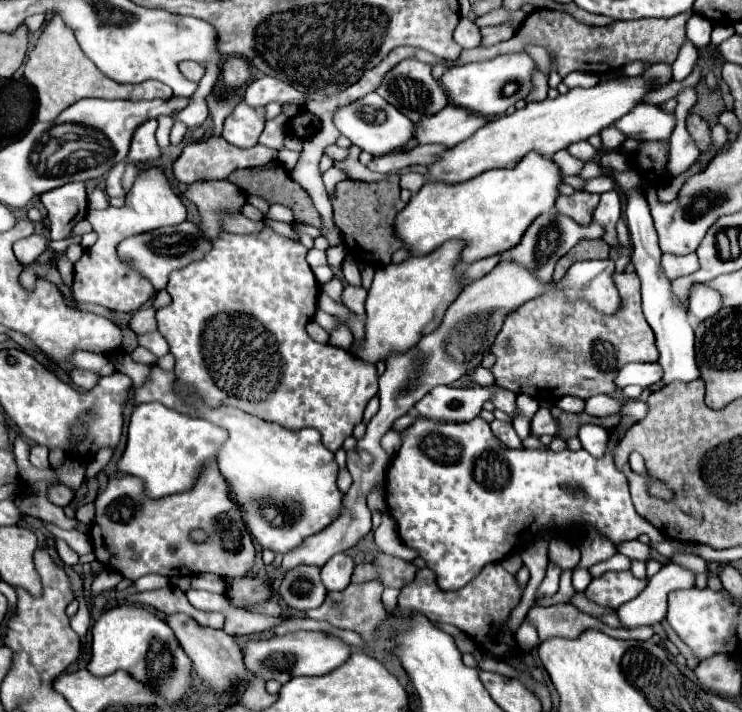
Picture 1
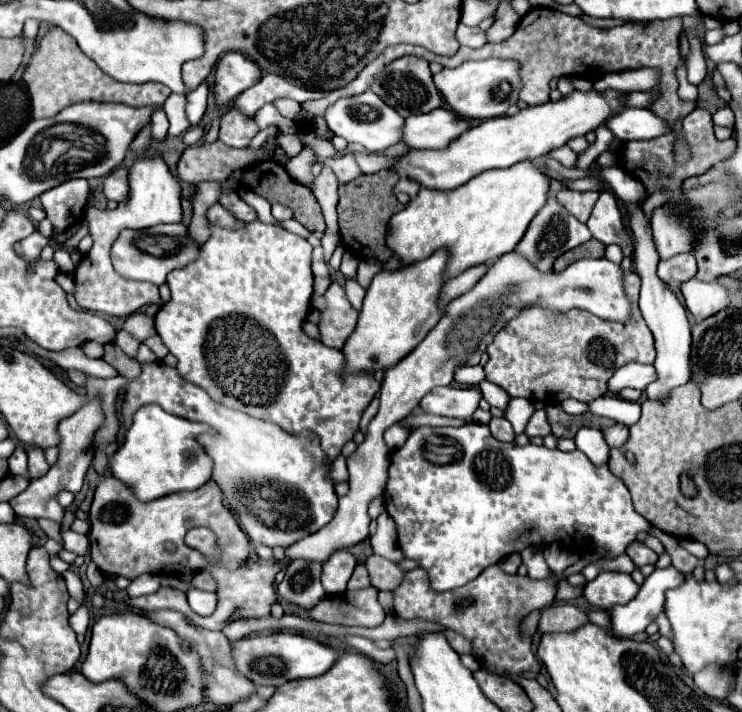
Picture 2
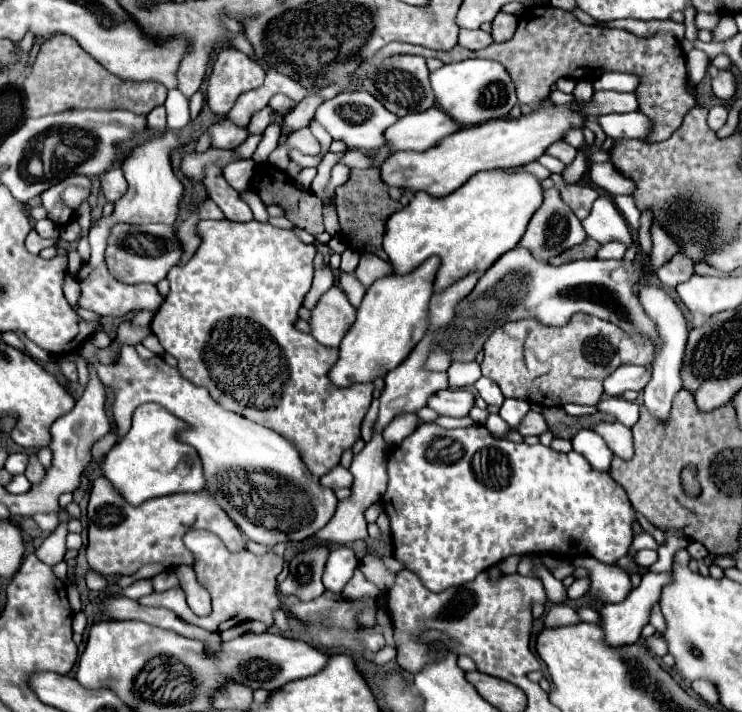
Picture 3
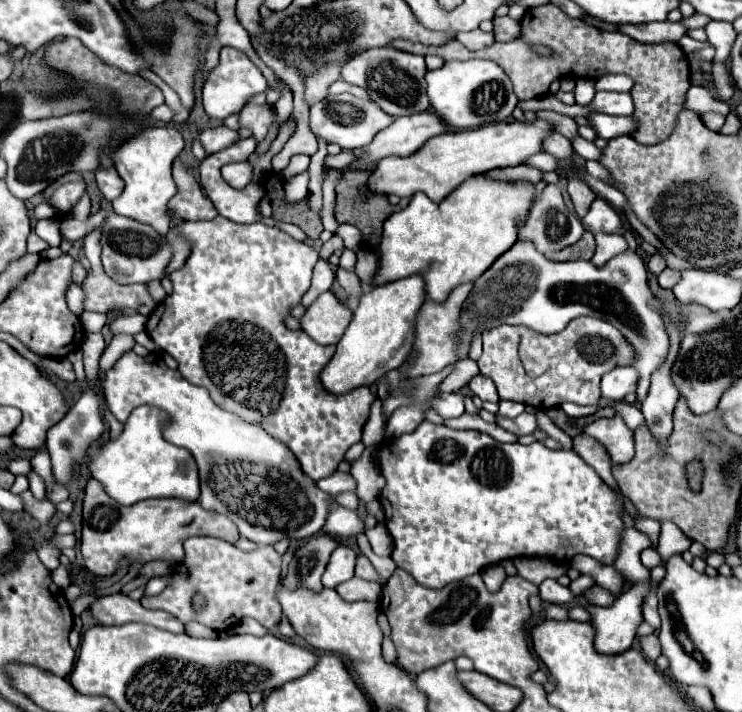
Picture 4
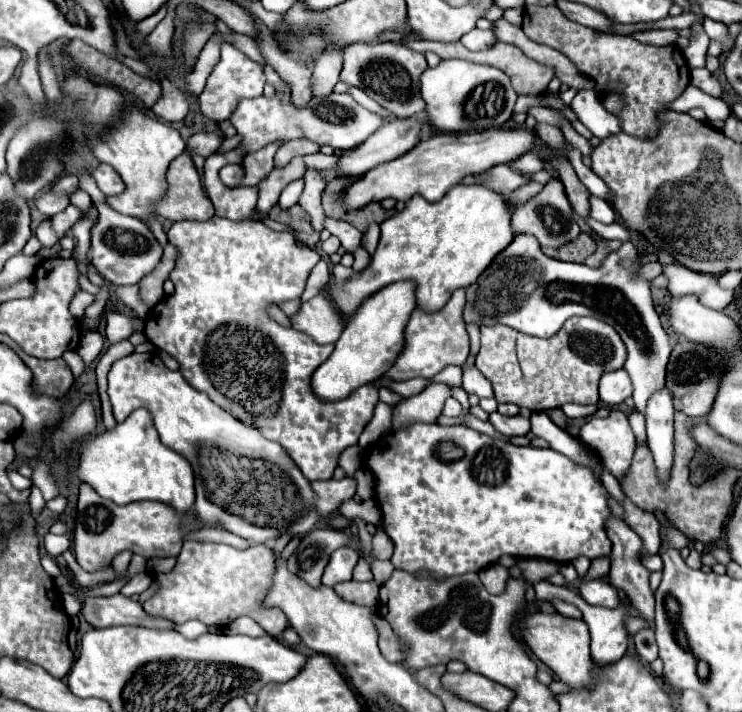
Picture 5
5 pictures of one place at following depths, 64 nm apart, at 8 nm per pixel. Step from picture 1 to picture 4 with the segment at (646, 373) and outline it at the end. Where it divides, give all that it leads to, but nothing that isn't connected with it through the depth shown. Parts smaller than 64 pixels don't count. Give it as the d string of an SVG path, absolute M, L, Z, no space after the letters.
M626 366L626 368L614 368L612 372L604 374L602 378L602 396L606 400L618 402L624 400L628 392L636 392L636 370Z

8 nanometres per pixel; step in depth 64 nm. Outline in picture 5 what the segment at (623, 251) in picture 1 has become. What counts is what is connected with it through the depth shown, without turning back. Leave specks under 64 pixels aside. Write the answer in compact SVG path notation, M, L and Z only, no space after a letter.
M592 196L592 198L590 198L590 206L590 218L593 218L606 225L610 225L615 222L615 210L609 202L604 202L604 200L600 200L600 198Z

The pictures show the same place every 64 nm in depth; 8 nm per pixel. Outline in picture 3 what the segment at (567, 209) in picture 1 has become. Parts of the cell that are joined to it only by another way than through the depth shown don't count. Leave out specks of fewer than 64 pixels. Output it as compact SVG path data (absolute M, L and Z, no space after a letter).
M570 184L570 188L564 188L564 192L560 192L564 204L570 206L570 210L576 214L578 220L584 220L590 210L594 200L598 198L598 192L594 188L586 188L580 184Z

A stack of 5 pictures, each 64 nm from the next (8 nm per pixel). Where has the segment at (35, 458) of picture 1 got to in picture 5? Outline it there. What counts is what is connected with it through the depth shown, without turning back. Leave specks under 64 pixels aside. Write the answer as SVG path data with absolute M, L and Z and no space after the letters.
M32 486L30 490L32 490L32 494L30 494L30 510L32 510L32 516L38 516L40 510L44 508L46 500L42 498L42 492L40 492L38 486Z

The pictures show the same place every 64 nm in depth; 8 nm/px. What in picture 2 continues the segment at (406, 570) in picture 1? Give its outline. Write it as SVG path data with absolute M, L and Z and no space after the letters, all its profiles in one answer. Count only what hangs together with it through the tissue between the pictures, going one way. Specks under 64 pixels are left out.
M378 554L370 556L366 560L366 566L368 566L368 572L370 572L370 582L378 590L394 590L394 588L398 588L400 580L404 578L404 570L396 562L386 560Z

